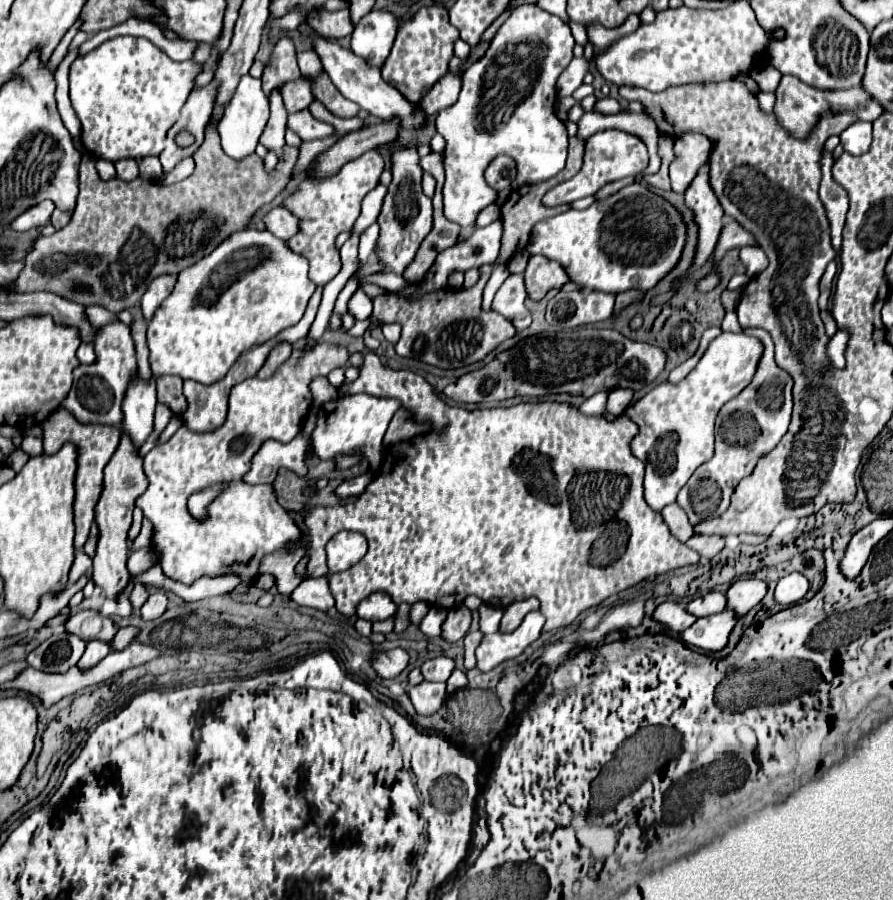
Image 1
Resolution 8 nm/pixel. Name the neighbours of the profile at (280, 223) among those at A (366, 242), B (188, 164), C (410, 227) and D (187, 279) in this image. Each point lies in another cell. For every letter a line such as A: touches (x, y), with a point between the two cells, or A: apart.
A: apart
B: apart
C: apart
D: touches (275, 235)

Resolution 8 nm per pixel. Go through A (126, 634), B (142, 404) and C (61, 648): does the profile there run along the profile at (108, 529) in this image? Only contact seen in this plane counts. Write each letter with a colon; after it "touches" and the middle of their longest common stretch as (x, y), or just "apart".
A: apart
B: touches (131, 440)
C: apart

